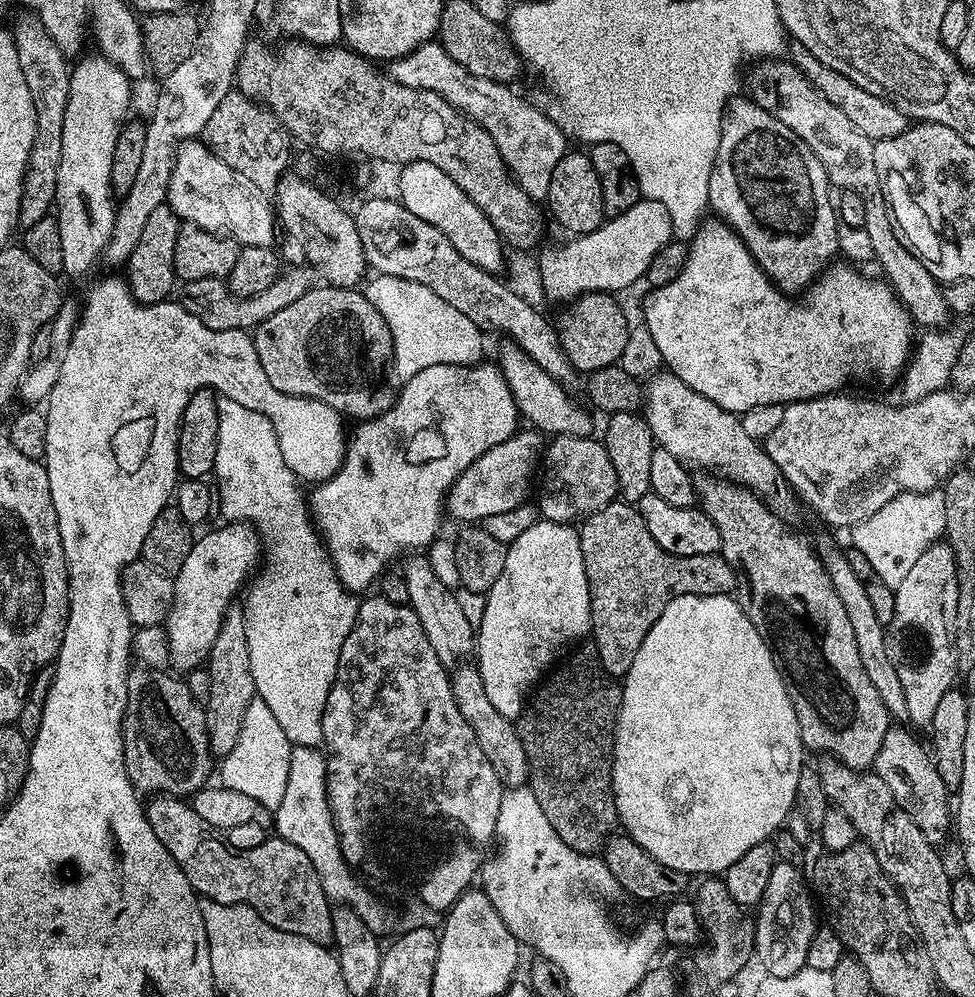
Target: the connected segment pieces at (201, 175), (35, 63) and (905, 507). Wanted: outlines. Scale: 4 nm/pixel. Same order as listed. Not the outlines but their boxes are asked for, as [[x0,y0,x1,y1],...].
[[166,139,278,246],[10,14,70,228],[851,490,946,590]]

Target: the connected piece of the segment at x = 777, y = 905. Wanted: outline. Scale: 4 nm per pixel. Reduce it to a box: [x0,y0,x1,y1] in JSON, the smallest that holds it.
[754,862,818,978]

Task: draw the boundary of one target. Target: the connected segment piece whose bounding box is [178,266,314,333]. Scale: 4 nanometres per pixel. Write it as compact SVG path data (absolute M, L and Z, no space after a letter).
M308 266L303 267L285 267L280 276L274 282L270 282L266 290L262 290L262 294L253 296L240 296L230 291L227 283L215 276L185 280L178 288L178 302L190 314L194 314L194 318L198 318L202 326L210 326L210 330L238 330L241 333L245 330L255 330L259 324L266 322L274 314L278 314L278 310L290 306L290 302L298 302L302 294L306 294L314 287L313 269Z

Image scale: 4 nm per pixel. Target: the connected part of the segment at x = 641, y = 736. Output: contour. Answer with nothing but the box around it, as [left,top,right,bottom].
[612,596,806,874]

